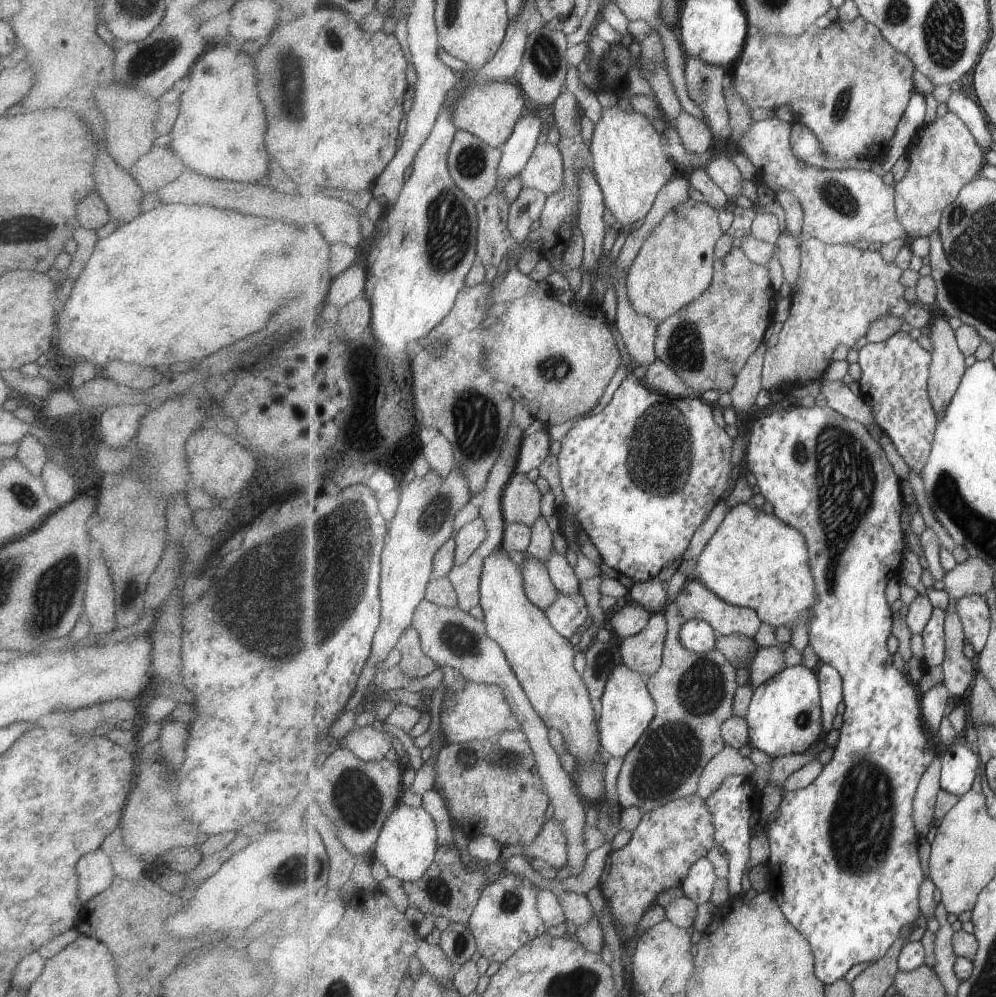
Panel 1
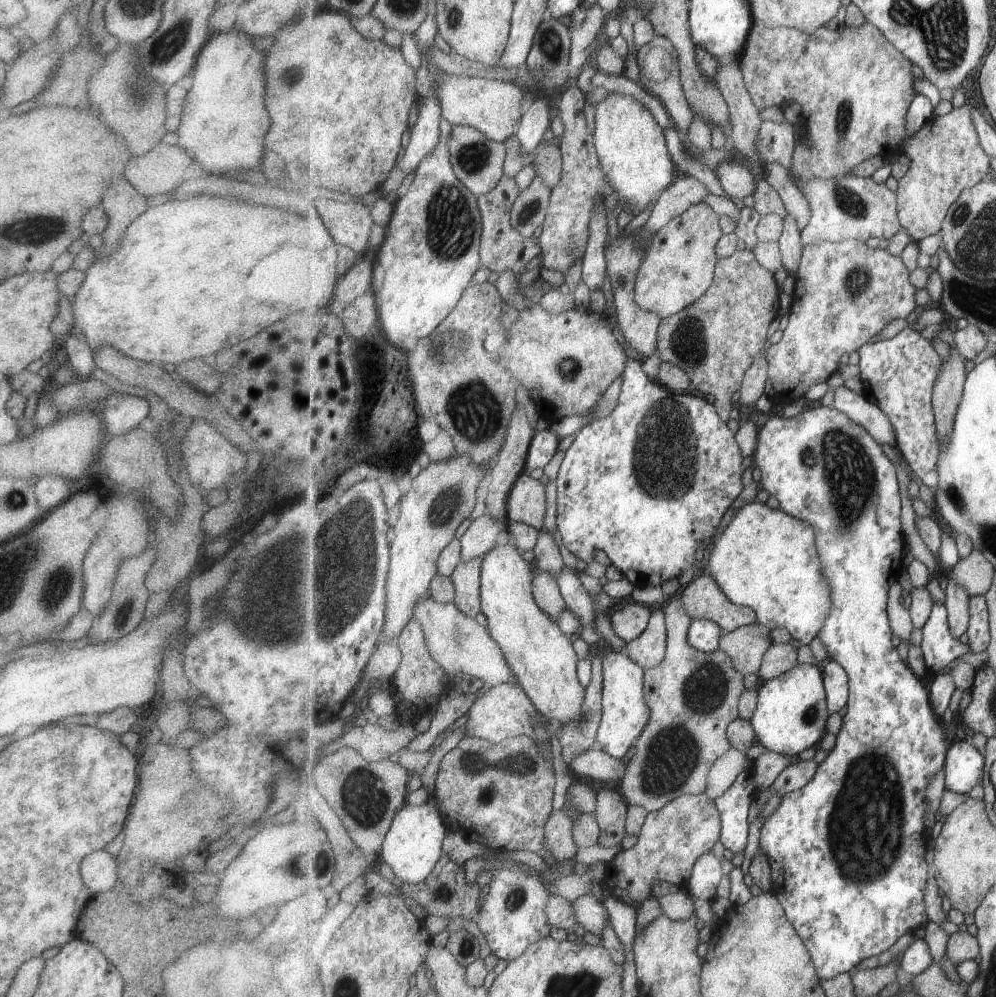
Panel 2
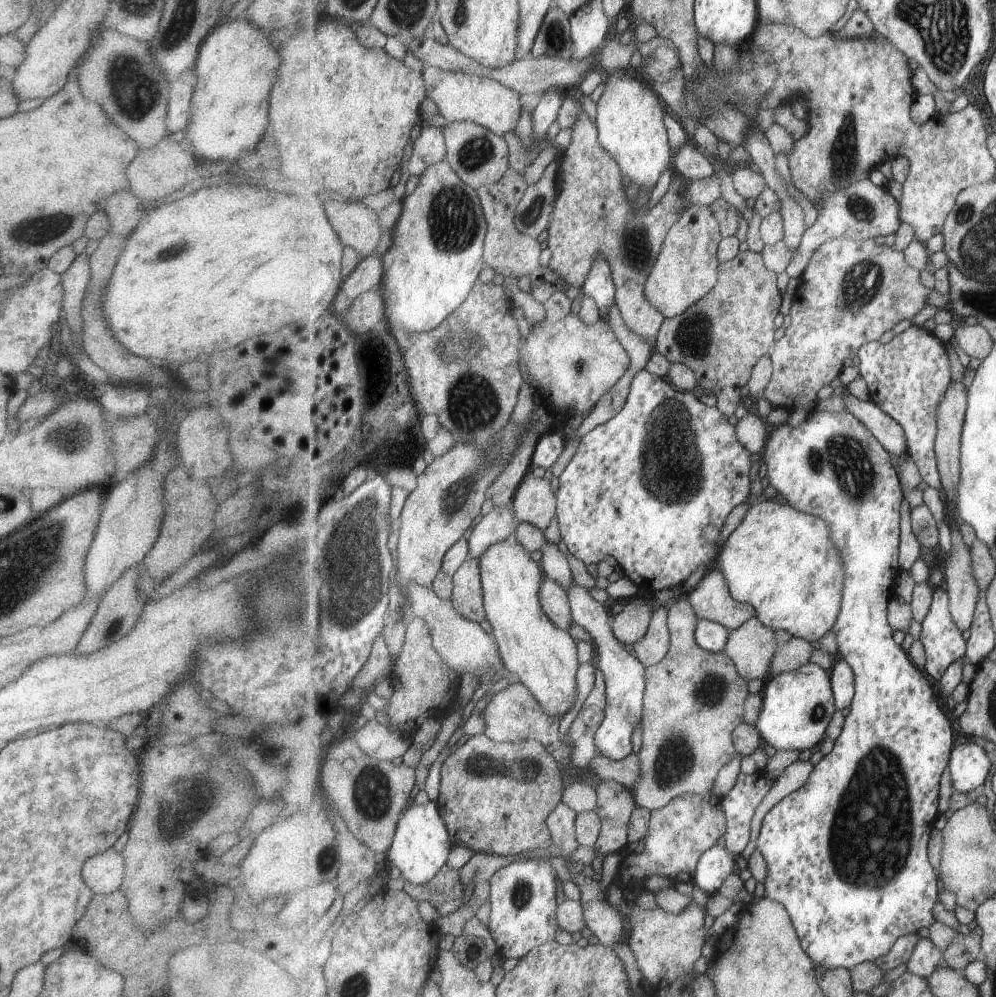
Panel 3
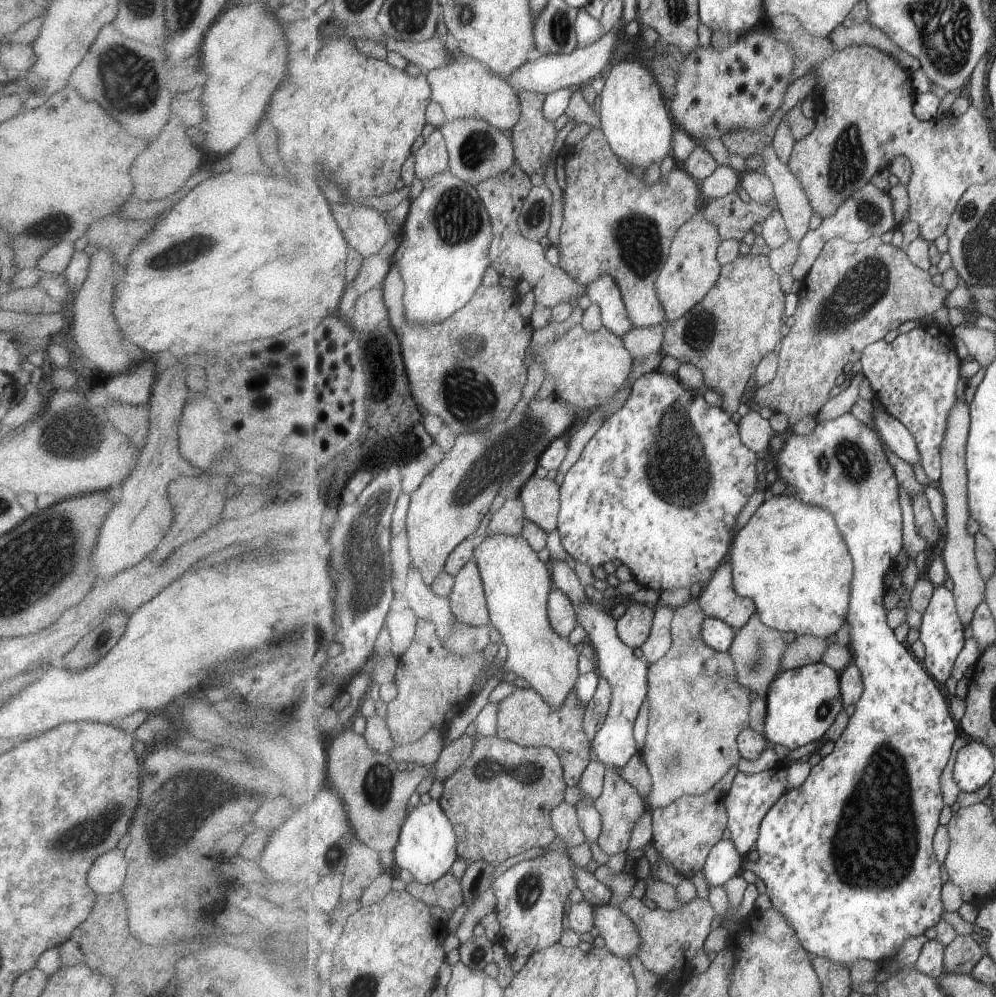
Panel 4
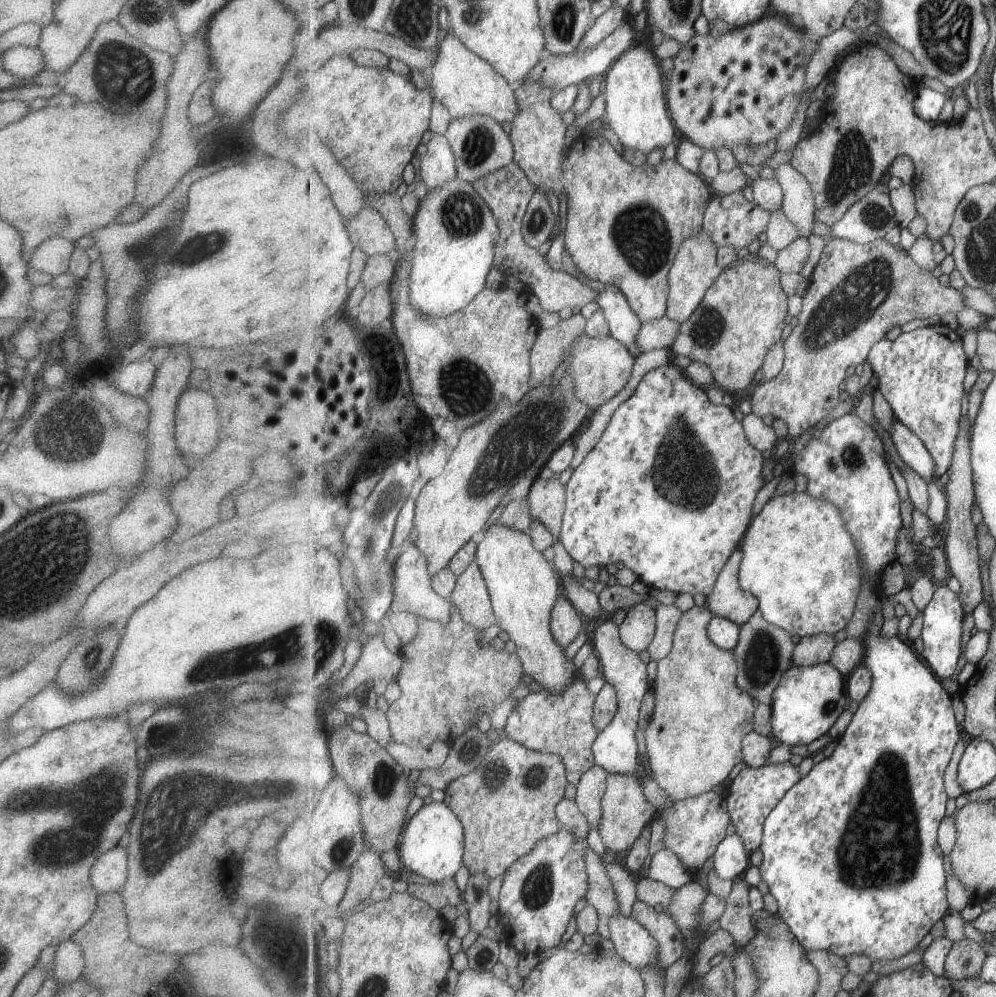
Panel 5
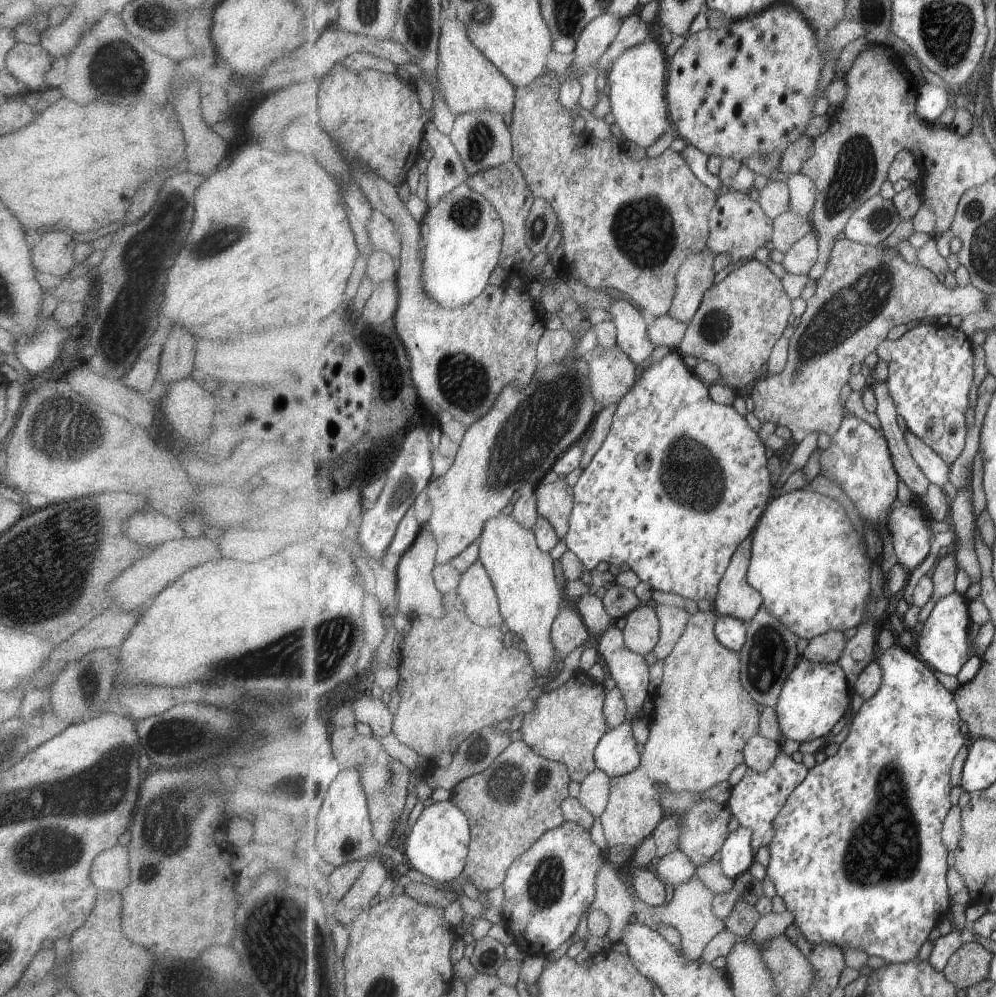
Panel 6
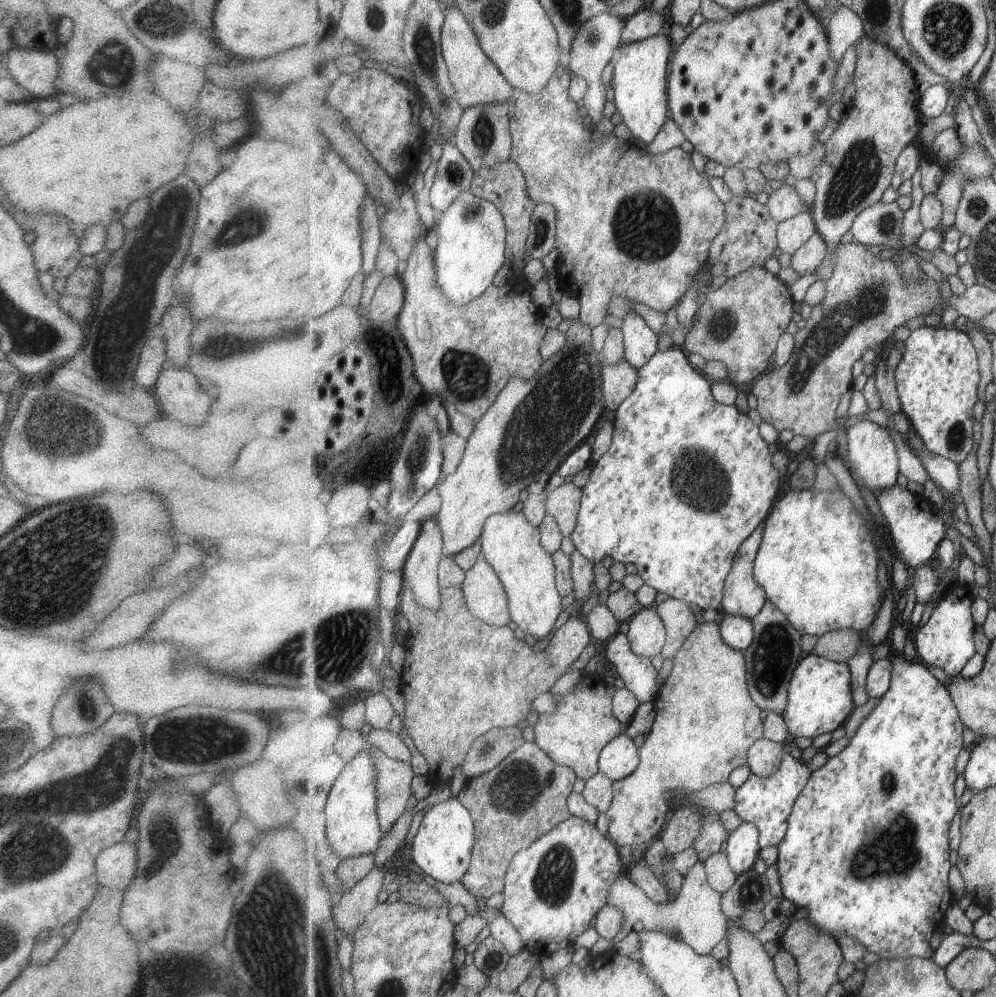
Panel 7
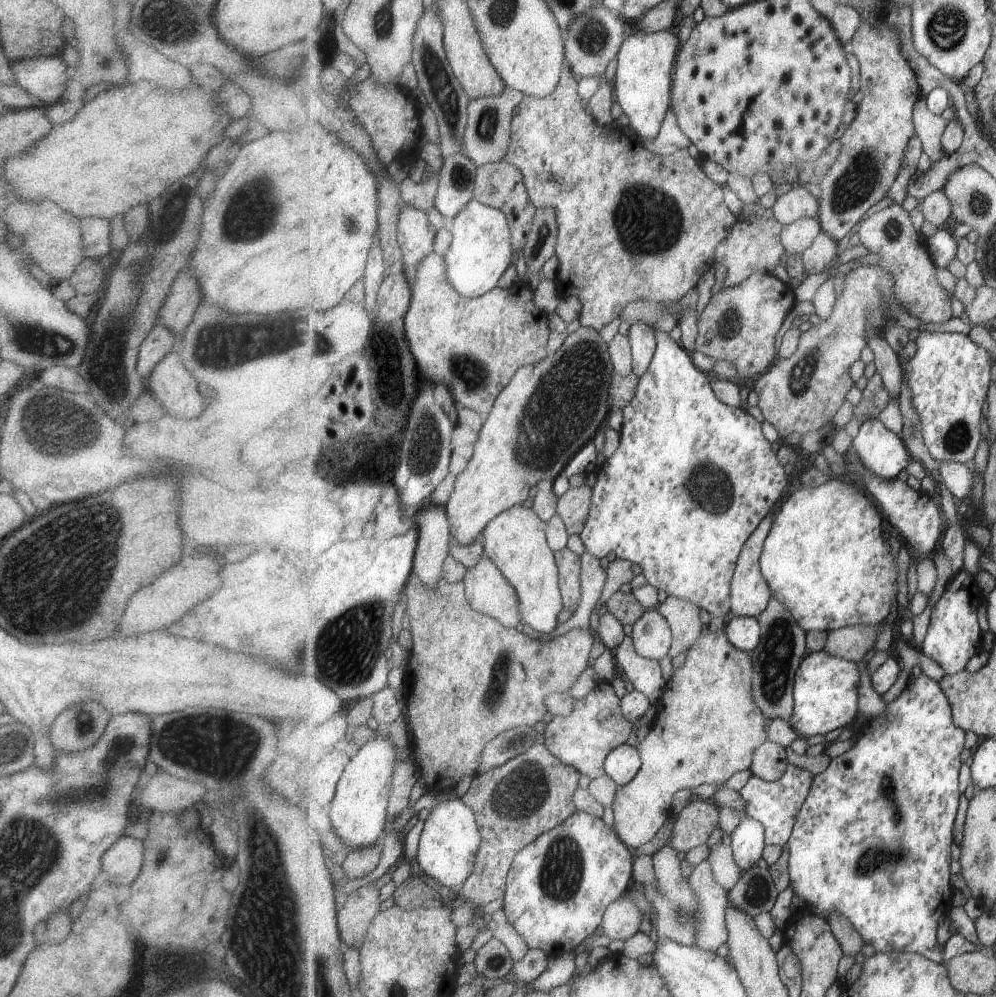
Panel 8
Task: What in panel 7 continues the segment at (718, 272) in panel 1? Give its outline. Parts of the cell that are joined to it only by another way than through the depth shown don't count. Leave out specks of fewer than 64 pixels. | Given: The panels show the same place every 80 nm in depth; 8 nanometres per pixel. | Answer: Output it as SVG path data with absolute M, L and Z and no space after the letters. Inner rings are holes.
M763 266L751 267L735 278L727 278L718 289L709 289L696 324L686 334L682 348L685 354L698 354L707 362L725 362L731 382L749 384L769 368L779 340L791 322L795 303L781 278Z

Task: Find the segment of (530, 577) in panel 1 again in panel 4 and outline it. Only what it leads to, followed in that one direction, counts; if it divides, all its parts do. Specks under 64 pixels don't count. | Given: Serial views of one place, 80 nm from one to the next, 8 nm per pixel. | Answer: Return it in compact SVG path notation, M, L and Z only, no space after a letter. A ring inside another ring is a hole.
M553 588L548 599L548 613L554 629L561 636L569 636L579 625L580 608L561 589Z

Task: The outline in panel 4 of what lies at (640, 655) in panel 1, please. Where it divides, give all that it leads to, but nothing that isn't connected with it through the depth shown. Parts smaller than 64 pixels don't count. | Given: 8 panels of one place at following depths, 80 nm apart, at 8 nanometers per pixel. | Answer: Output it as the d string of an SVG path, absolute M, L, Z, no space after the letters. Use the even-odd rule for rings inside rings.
M662 605L656 609L652 633L648 641L640 648L646 662L660 661L672 649L672 622L676 609Z

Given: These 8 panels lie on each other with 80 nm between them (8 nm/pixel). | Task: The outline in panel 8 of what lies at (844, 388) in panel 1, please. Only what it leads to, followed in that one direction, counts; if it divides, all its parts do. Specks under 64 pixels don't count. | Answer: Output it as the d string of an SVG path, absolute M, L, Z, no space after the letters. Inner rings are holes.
M937 461L940 476L954 498L965 500L972 496L974 471L971 464Z

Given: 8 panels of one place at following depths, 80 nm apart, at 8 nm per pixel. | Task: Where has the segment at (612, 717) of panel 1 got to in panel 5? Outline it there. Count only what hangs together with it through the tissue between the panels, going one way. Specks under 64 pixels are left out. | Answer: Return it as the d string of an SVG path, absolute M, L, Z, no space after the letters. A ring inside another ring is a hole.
M611 620L595 621L593 626L595 652L602 664L602 673L605 680L611 683L618 692L619 708L611 724L602 730L594 742L594 753L597 764L601 765L608 773L621 775L637 775L647 772L646 767L640 770L643 753L639 750L637 738L637 722L643 698L647 694L649 678L647 678L647 664L641 660L637 651L631 650L620 635L620 626Z

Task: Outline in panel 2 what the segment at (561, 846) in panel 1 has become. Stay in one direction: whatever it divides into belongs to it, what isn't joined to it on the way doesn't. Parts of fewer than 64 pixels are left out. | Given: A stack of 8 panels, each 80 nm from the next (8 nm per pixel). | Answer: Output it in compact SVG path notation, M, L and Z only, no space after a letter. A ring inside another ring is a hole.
M567 809L552 812L546 824L546 842L557 861L576 858L580 846L573 840L572 814Z

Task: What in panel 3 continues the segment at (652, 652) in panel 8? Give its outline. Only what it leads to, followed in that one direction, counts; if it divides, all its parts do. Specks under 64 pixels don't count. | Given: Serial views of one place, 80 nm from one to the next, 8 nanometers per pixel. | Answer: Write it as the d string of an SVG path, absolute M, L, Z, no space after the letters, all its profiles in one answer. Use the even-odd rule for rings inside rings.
M641 599L633 600L624 609L612 618L616 637L625 644L635 646L647 633L654 609L652 603Z

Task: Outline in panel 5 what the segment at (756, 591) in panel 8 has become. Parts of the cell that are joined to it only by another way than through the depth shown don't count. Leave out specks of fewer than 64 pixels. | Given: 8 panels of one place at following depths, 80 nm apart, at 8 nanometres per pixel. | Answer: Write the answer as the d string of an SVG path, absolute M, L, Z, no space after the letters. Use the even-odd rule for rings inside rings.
M741 547L729 558L723 572L717 579L716 586L705 606L713 611L715 617L725 617L744 625L760 610L760 600L756 594L746 591L740 585L741 563L744 554Z

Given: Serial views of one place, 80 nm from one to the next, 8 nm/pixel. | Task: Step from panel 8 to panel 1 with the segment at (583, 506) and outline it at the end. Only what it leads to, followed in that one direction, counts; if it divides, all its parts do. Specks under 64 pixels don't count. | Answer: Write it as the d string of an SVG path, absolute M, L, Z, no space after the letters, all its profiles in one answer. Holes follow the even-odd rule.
M517 473L505 489L502 505L507 523L525 523L532 527L542 515L544 486L540 481Z

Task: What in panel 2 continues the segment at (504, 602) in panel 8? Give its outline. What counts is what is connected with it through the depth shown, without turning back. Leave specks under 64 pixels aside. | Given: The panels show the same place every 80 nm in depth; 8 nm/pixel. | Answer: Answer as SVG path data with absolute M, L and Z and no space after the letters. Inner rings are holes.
M486 554L462 560L451 576L456 586L455 604L461 612L473 618L482 612L482 566Z

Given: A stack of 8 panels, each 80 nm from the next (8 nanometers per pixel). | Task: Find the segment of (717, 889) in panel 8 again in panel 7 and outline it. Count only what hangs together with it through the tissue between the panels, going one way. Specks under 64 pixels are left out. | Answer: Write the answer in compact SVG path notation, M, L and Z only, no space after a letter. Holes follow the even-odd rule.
M699 861L685 876L680 886L677 898L671 902L656 903L649 895L627 876L614 883L608 895L608 904L618 906L625 914L624 928L615 937L611 938L612 945L619 944L628 932L641 922L648 931L679 931L681 940L692 946L698 953L708 954L728 936L729 918L722 909L723 893L715 890L709 882L706 863Z

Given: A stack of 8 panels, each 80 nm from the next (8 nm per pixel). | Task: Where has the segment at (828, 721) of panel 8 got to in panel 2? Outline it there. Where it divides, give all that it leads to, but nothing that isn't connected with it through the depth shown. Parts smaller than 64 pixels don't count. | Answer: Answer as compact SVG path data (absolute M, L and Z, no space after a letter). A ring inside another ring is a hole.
M801 663L795 668L776 676L774 679L765 681L757 687L759 691L758 705L751 722L757 733L757 742L769 751L779 754L797 757L807 748L817 748L818 743L827 733L827 720L829 720L828 694L825 690L824 670L819 664L810 665Z

